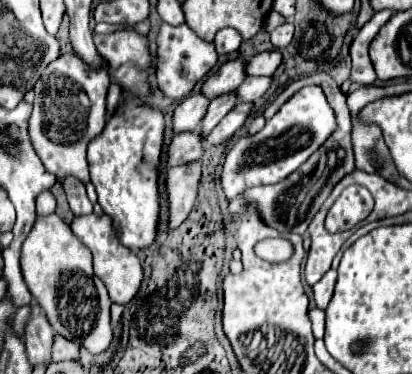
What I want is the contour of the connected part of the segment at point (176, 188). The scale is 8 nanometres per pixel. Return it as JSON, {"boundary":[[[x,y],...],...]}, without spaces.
{"boundary":[[[180,164],[168,170],[168,202],[170,202],[170,226],[180,226],[194,208],[198,196],[198,184],[202,176],[202,164]]]}

